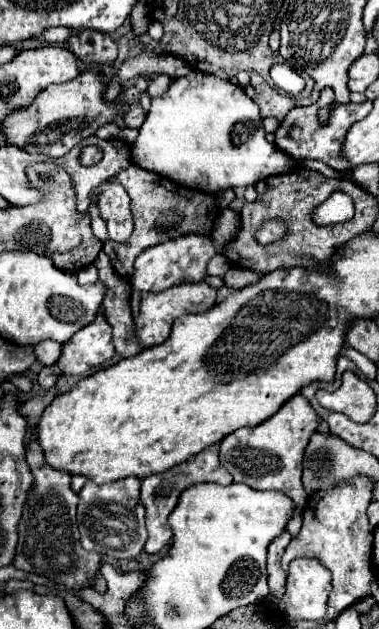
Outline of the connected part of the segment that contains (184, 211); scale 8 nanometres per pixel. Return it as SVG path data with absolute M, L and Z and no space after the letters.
M131 164L127 170L121 170L113 180L123 184L127 194L131 196L131 212L135 216L135 230L133 230L131 238L127 242L123 242L123 244L111 242L107 238L107 234L105 234L107 230L101 228L101 218L99 218L97 204L91 204L87 214L91 216L93 234L103 242L103 250L109 254L109 258L113 262L113 268L115 268L115 272L119 276L129 278L133 274L135 258L149 246L173 240L173 238L189 234L189 232L205 234L205 236L211 234L215 218L219 214L219 208L217 208L217 202L215 202L213 194L183 188L183 186L171 182L169 178L165 178L161 174L155 174L155 172L149 172L149 170L143 170L143 168L135 166L135 164Z

